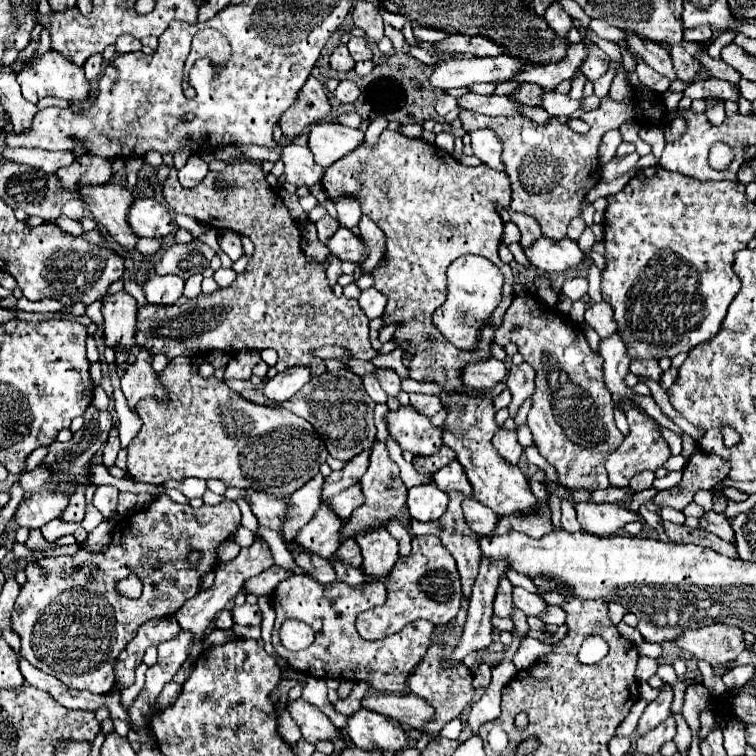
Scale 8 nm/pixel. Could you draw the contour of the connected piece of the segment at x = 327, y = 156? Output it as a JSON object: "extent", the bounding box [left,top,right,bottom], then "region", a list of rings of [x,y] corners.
{"extent":[309,123,363,169],"region":[[[317,123],[309,133],[309,149],[323,169],[333,165],[337,159],[345,157],[363,143],[363,133],[359,129],[345,127],[341,123]]]}

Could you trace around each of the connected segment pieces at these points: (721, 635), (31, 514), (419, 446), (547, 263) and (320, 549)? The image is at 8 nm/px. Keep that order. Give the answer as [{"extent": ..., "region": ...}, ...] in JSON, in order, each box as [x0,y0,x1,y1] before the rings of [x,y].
[{"extent":[675,623,745,665],"region":[[[713,623],[695,631],[687,629],[675,643],[711,665],[729,663],[745,649],[743,631],[725,623]]]},{"extent":[15,489,69,529],"region":[[[43,489],[41,493],[29,495],[15,513],[15,523],[27,529],[39,529],[45,523],[57,519],[69,503],[69,493],[51,493]]]},{"extent":[387,407,443,455],"region":[[[401,407],[395,413],[387,413],[387,425],[399,447],[403,451],[411,451],[413,455],[431,455],[443,445],[443,431],[435,429],[429,417],[417,413],[411,407]]]},{"extent":[525,235,585,273],"region":[[[543,235],[529,249],[525,249],[525,255],[533,267],[537,267],[545,273],[577,267],[585,259],[585,255],[581,253],[581,249],[575,241],[571,241],[567,237],[561,241],[553,241]]]},{"extent":[295,507,343,559],"region":[[[319,507],[315,517],[297,533],[295,537],[295,545],[321,555],[323,559],[329,559],[341,543],[341,527],[343,527],[343,519],[339,519],[339,515],[335,515],[335,511],[331,511],[331,507]]]}]

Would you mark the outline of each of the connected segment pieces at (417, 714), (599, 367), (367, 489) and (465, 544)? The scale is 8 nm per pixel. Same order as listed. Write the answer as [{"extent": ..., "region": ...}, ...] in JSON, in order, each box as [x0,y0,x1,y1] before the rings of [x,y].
[{"extent":[361,695,433,729],"region":[[[367,695],[361,701],[361,707],[377,711],[385,717],[397,719],[401,723],[407,723],[415,729],[429,723],[433,709],[427,705],[425,699],[419,699],[417,695]]]},{"extent":[495,295,623,489],"region":[[[519,295],[513,299],[511,307],[503,315],[503,323],[495,331],[495,341],[505,347],[507,343],[515,343],[523,359],[535,369],[535,393],[531,395],[531,411],[527,417],[527,425],[533,433],[533,443],[539,453],[555,465],[559,473],[559,481],[563,487],[571,489],[607,489],[609,479],[605,471],[605,461],[611,451],[615,451],[623,435],[613,419],[613,401],[603,383],[603,359],[593,353],[585,341],[583,329],[569,321],[567,315],[559,313],[553,307],[539,303],[535,295]]]},{"extent":[343,441,407,537],"region":[[[375,441],[375,445],[371,447],[371,455],[369,455],[369,467],[367,473],[361,477],[361,487],[363,487],[363,495],[365,495],[365,503],[353,513],[353,517],[345,523],[343,527],[343,537],[355,537],[359,533],[371,531],[375,527],[385,527],[389,519],[393,517],[401,517],[405,501],[407,501],[407,487],[403,485],[401,477],[399,477],[399,467],[391,461],[387,447],[383,441]]]},{"extent":[410,491,481,597],"region":[[[451,491],[449,495],[449,507],[447,511],[443,513],[443,517],[436,521],[420,522],[410,518],[410,531],[413,536],[433,534],[437,537],[441,537],[443,545],[451,551],[451,555],[455,557],[457,561],[457,569],[461,573],[461,585],[463,585],[463,593],[465,597],[471,595],[471,587],[473,587],[473,581],[477,577],[477,571],[479,571],[479,557],[481,557],[481,551],[479,551],[479,541],[477,537],[473,535],[473,531],[469,531],[465,519],[463,519],[463,511],[461,511],[461,503],[463,503],[463,495],[459,495],[459,491]]]}]

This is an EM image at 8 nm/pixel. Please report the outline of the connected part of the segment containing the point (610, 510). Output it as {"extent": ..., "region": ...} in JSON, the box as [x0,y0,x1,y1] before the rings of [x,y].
{"extent":[575,503,635,537],"region":[[[575,503],[577,519],[581,521],[581,527],[599,537],[611,537],[619,529],[623,529],[625,523],[635,521],[635,513],[627,509],[619,509],[611,503]]]}

